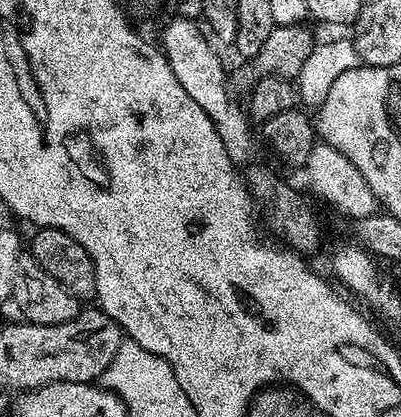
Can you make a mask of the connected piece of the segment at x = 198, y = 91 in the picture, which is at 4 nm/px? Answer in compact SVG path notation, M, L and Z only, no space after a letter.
M179 17L169 18L168 28L164 31L162 50L168 58L170 69L174 77L202 105L202 109L214 121L218 129L218 137L222 137L222 145L233 163L243 165L256 151L256 139L252 136L254 124L245 108L232 96L232 91L227 87L228 75L224 72L224 63L216 56L216 51L196 32L197 24L190 19Z

